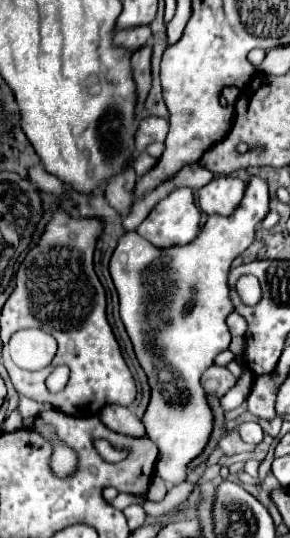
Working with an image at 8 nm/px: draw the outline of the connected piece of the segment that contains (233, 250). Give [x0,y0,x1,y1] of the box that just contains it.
[109,175,267,489]

